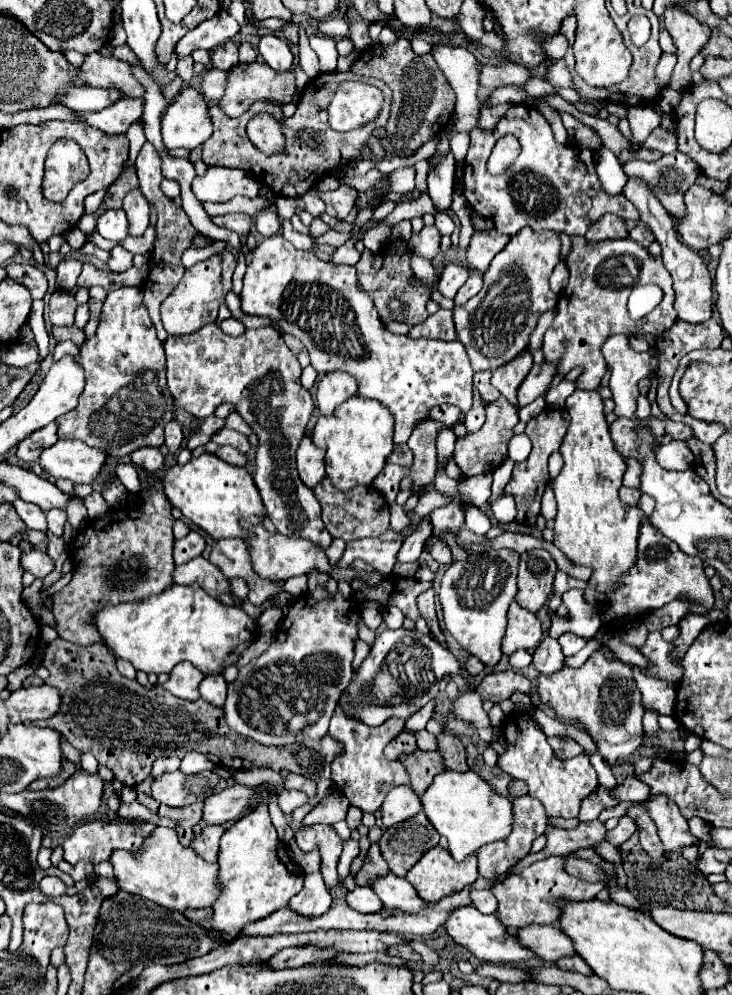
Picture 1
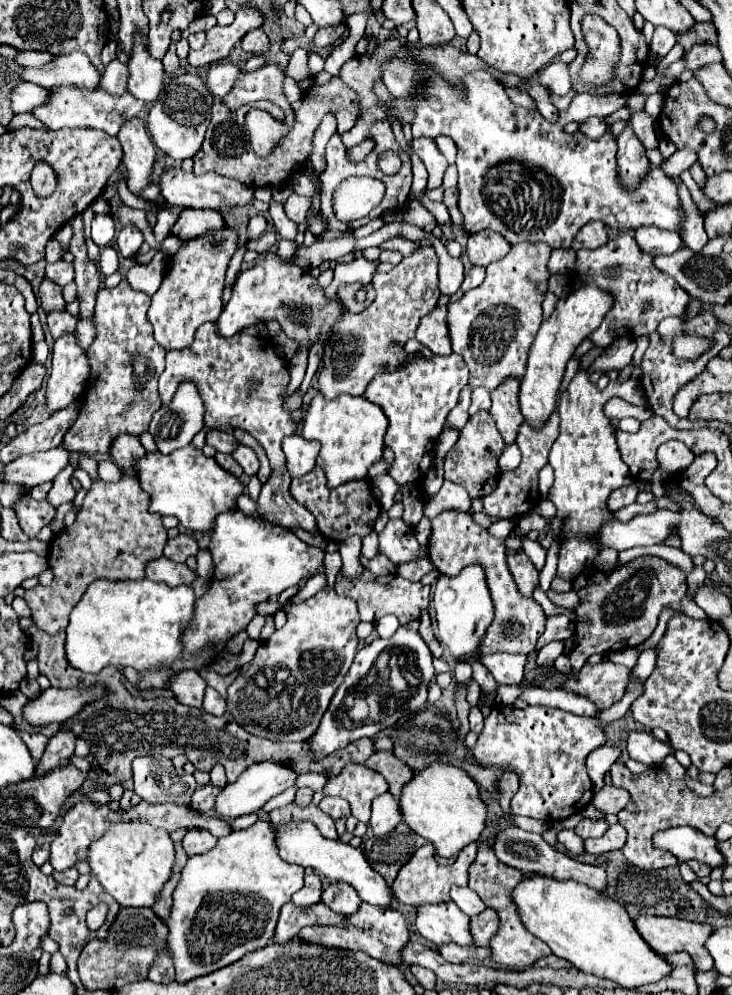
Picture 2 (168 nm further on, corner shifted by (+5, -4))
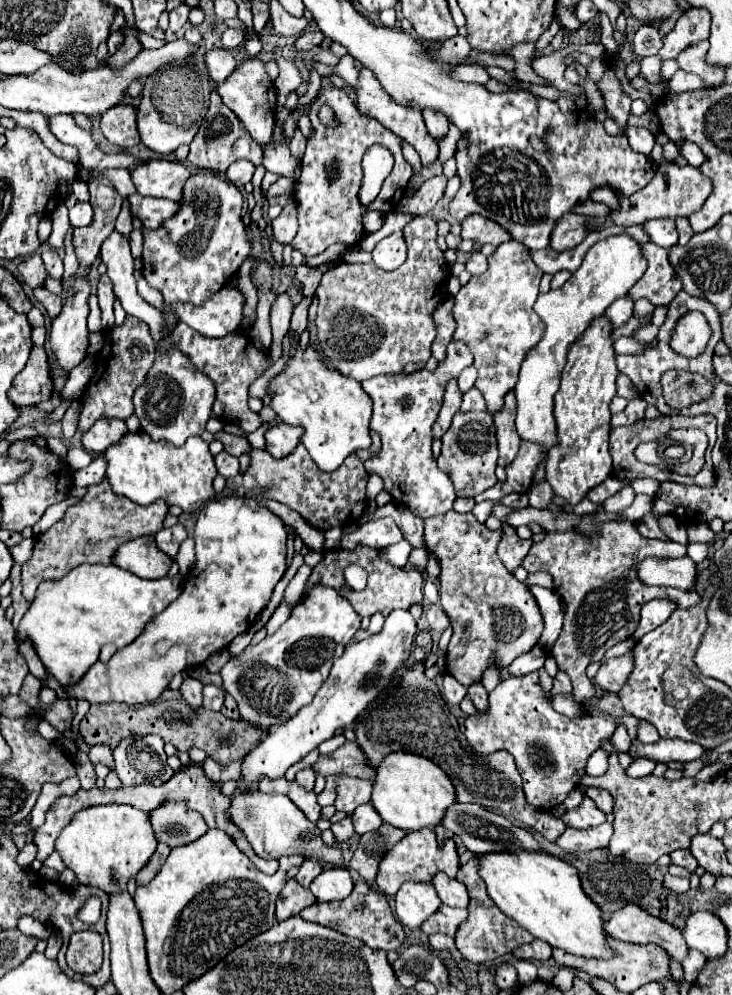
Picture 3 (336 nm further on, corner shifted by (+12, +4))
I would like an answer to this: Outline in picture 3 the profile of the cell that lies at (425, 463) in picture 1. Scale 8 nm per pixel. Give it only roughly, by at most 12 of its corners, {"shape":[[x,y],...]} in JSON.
{"shape":[[468,366],[458,376],[460,392],[464,394],[476,382],[476,368]]}

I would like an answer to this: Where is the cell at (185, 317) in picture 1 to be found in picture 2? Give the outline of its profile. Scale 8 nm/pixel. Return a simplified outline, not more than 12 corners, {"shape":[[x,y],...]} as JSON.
{"shape":[[237,232],[189,240],[153,294],[149,322],[165,350],[223,310]]}

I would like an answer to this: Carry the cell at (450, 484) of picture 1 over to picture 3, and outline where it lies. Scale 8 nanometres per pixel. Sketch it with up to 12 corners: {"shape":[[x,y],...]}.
{"shape":[[426,520],[452,620],[446,670],[466,688],[542,634],[532,592],[492,532]]}

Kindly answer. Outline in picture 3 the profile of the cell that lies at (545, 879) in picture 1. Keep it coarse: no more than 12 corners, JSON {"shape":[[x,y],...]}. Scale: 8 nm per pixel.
{"shape":[[440,906],[422,926],[424,934],[454,936],[466,908]]}

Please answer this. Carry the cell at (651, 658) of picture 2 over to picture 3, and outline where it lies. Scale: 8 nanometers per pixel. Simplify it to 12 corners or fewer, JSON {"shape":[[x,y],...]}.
{"shape":[[618,725],[612,736],[614,752],[628,752],[632,738]]}

